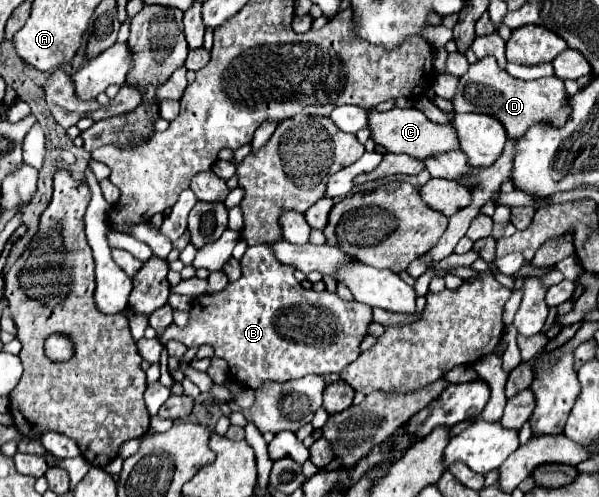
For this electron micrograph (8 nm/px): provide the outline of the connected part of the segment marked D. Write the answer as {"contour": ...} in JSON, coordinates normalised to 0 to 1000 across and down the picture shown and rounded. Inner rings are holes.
{"contour":[[[820,115],[786,131],[783,143],[766,159],[756,215],[763,227],[806,227],[826,235],[843,256],[846,280],[866,280],[890,247],[940,256],[953,231],[953,215],[947,211],[947,183],[937,159],[907,155],[893,163],[870,163],[833,139]]]}

